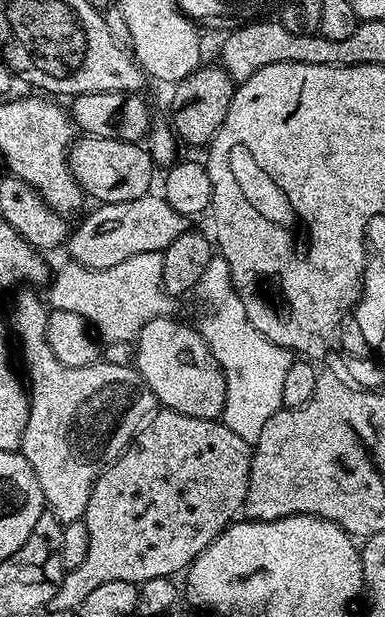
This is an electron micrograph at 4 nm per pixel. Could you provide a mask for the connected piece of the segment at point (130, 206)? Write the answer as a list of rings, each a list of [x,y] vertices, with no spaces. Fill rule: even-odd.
[[[160,195],[139,197],[116,204],[102,203],[77,228],[75,226],[69,232],[66,239],[66,250],[68,249],[71,256],[69,258],[79,265],[84,265],[88,269],[105,269],[117,266],[130,255],[163,251],[170,243],[174,243],[174,239],[178,239],[178,235],[184,233],[185,228],[185,217],[178,211],[174,211],[174,207],[170,207],[170,203],[166,203],[163,196]]]

